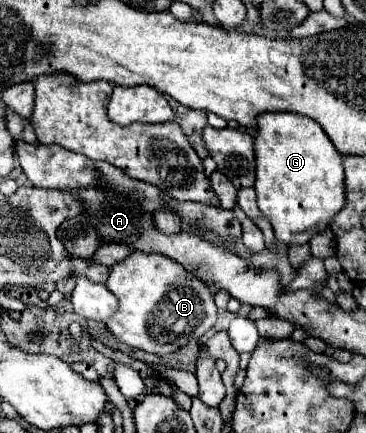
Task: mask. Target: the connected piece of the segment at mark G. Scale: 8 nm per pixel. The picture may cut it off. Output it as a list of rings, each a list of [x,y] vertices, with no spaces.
[[[262,112],[256,118],[256,194],[258,194],[258,208],[270,220],[276,238],[286,244],[304,244],[308,236],[314,232],[324,230],[326,222],[332,220],[336,212],[344,208],[344,166],[342,156],[336,152],[334,144],[326,136],[326,132],[314,120],[308,120],[300,114],[282,114],[282,112]]]

